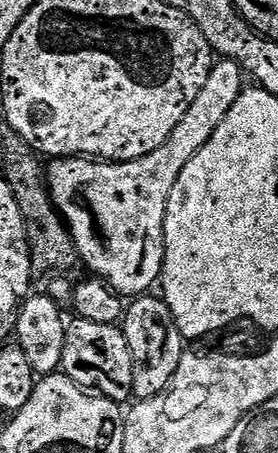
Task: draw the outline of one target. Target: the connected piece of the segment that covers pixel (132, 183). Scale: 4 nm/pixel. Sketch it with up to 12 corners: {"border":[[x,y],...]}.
{"border":[[213,62],[178,129],[129,163],[56,157],[80,263],[119,295],[159,284],[170,193],[245,87]]}

